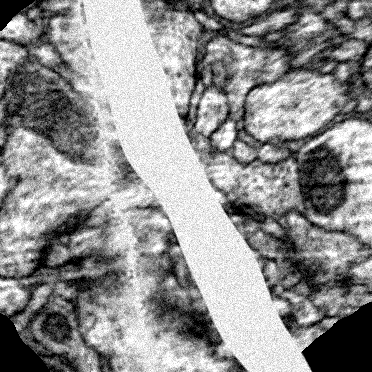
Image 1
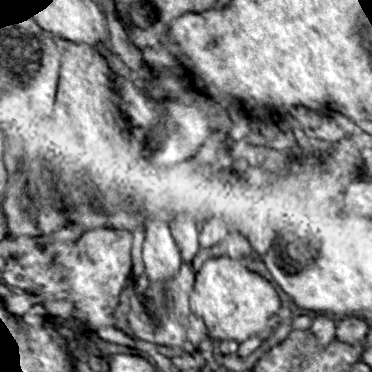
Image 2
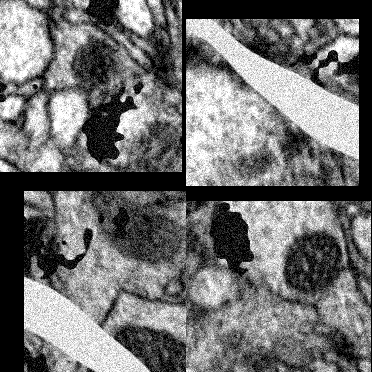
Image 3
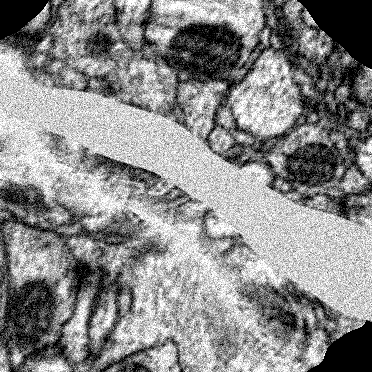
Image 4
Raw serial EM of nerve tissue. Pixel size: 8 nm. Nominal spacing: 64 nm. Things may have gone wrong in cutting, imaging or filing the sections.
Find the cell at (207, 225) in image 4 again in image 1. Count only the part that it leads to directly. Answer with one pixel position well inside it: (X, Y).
(213, 106)

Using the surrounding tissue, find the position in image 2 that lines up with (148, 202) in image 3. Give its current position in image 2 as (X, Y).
(81, 218)

